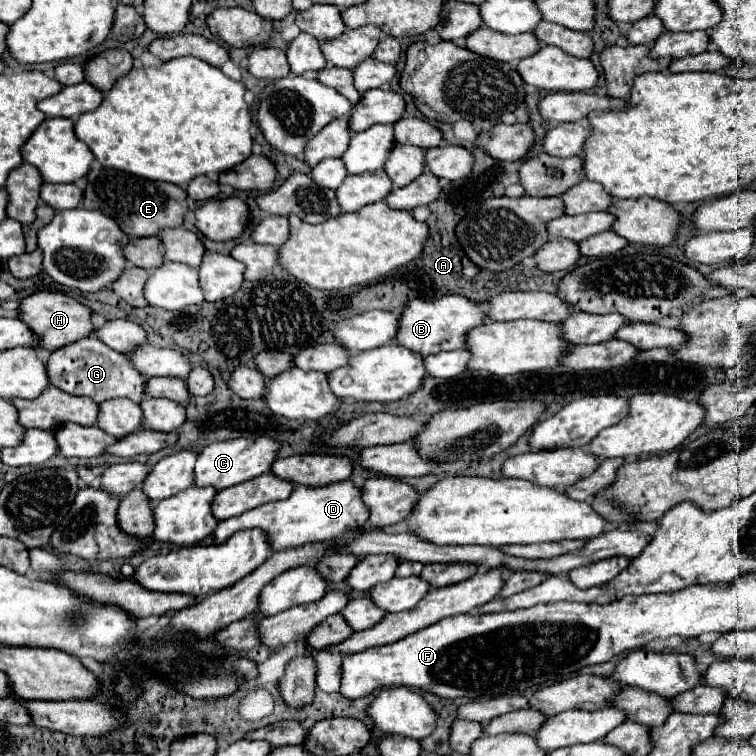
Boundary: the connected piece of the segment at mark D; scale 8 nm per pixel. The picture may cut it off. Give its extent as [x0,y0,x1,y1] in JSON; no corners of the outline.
[213,481,369,551]

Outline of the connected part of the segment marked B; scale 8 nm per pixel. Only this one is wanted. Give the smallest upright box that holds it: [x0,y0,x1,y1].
[397,295,487,357]

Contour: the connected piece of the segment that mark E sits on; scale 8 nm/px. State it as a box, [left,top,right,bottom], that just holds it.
[83,167,189,237]

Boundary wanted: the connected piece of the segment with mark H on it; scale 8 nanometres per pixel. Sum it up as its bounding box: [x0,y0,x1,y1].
[21,291,95,351]

